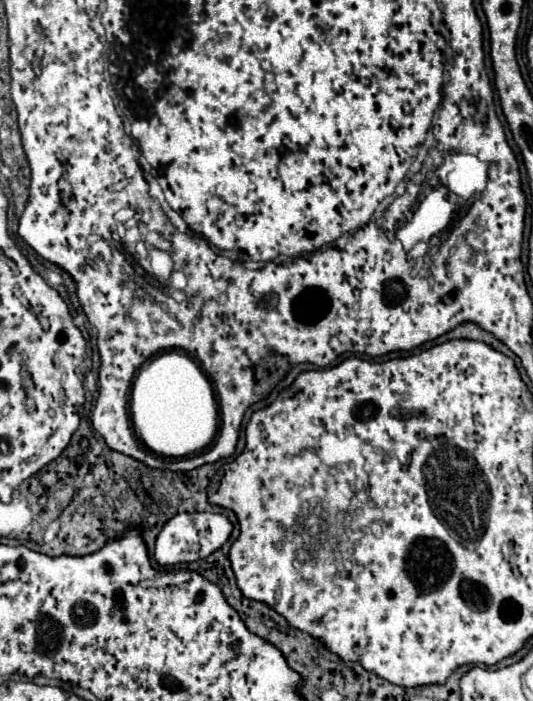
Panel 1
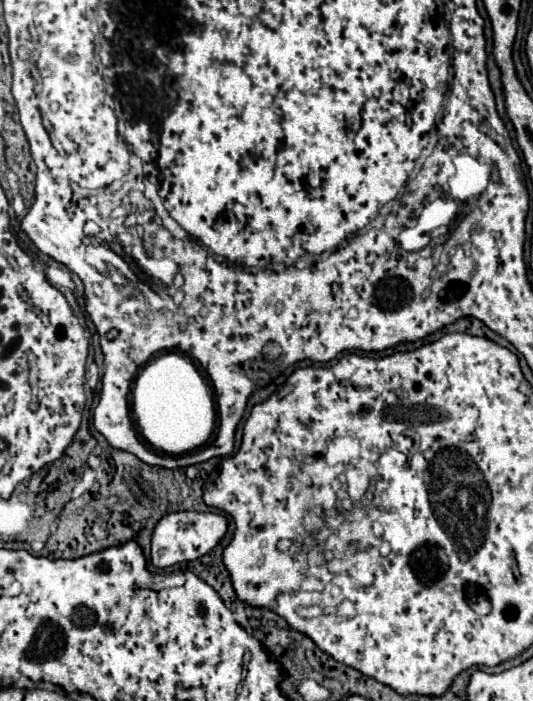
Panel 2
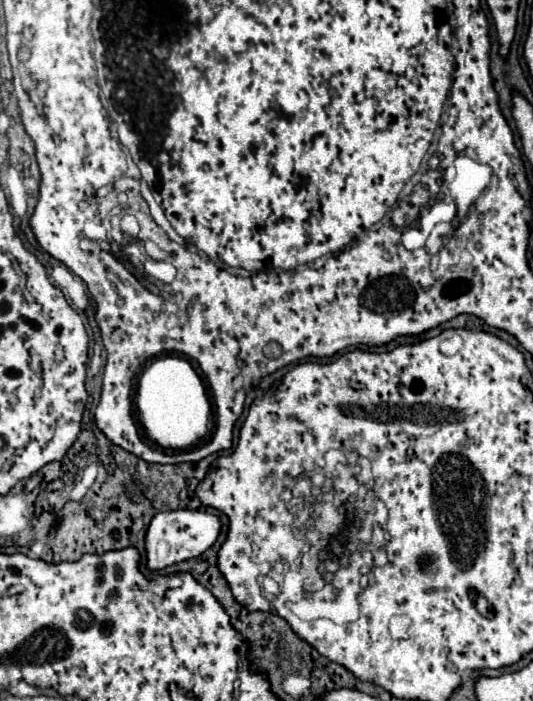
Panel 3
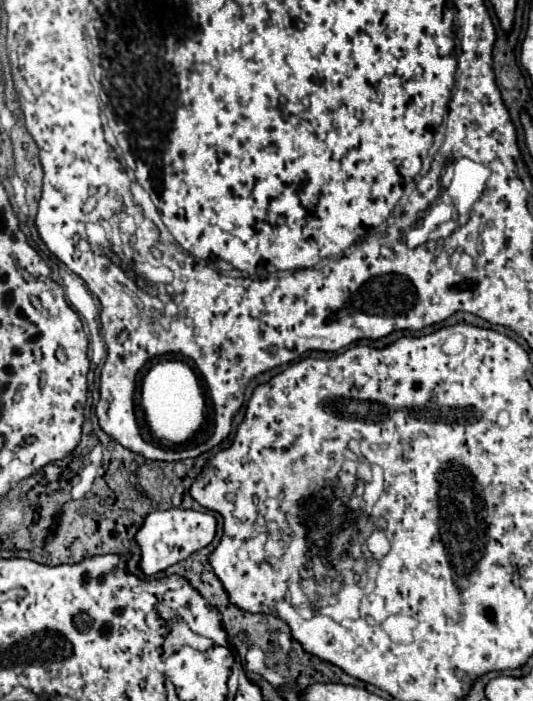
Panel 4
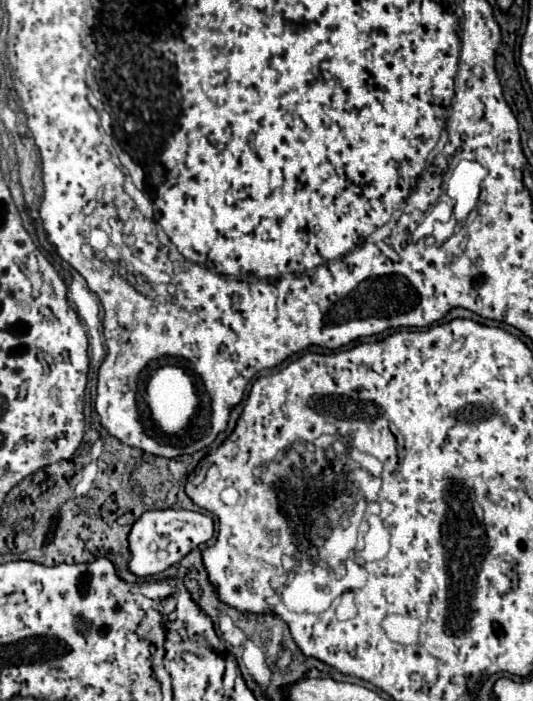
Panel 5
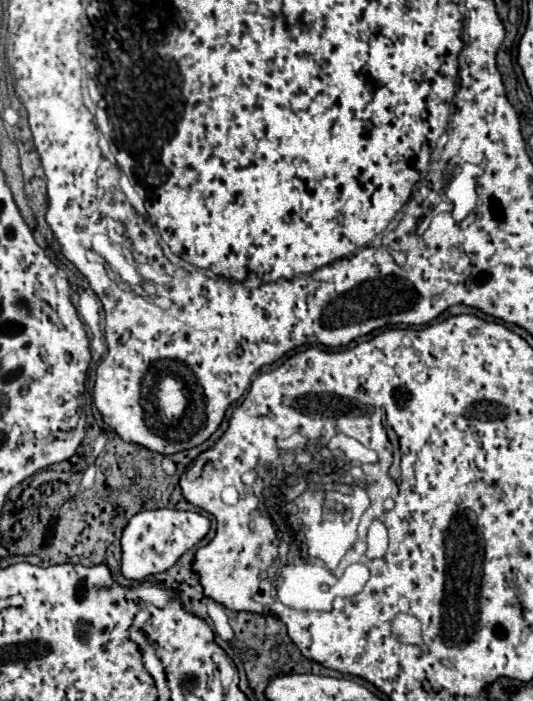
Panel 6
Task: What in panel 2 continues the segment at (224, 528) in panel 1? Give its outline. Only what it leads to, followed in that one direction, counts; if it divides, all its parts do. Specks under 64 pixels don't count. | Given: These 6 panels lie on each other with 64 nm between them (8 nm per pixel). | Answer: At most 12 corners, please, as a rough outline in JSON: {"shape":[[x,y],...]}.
{"shape":[[181,511],[152,532],[156,568],[196,560],[228,530],[224,516]]}

